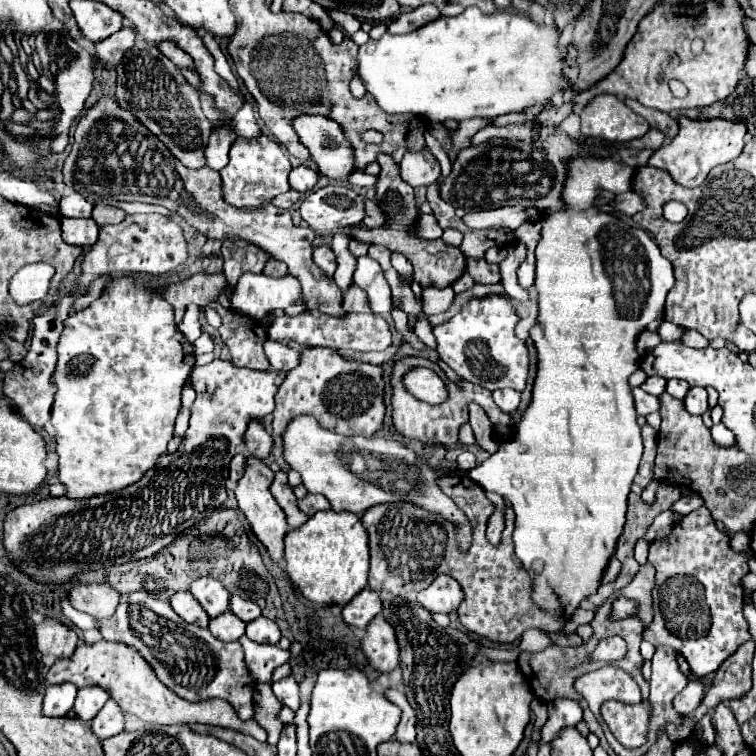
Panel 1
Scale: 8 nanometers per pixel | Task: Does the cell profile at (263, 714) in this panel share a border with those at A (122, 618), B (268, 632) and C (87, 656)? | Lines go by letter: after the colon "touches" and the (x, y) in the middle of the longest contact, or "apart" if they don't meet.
A: touches (252, 700)
B: apart
C: touches (261, 727)

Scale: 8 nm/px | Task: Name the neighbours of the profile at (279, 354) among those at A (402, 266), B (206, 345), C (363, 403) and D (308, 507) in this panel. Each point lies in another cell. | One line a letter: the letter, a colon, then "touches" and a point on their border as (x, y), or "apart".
A: apart
B: apart
C: touches (297, 364)
D: apart

